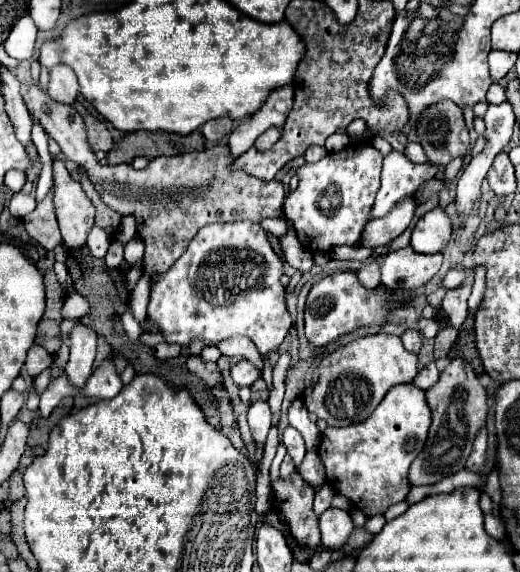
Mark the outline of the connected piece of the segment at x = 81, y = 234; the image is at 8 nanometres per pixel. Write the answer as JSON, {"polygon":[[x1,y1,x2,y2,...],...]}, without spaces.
{"polygon":[[63,160,53,162,53,204,63,244,67,248,81,248,93,228,95,208,83,188,69,176]]}

